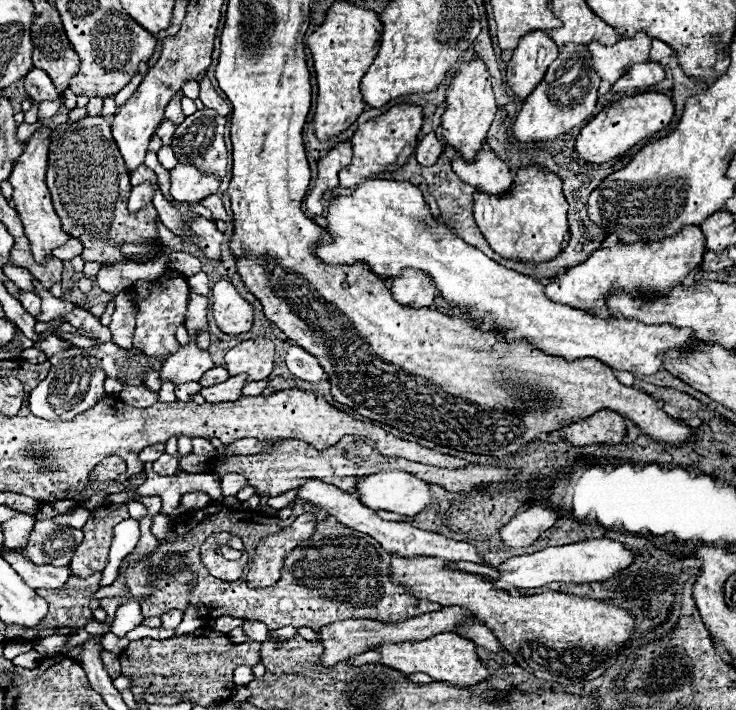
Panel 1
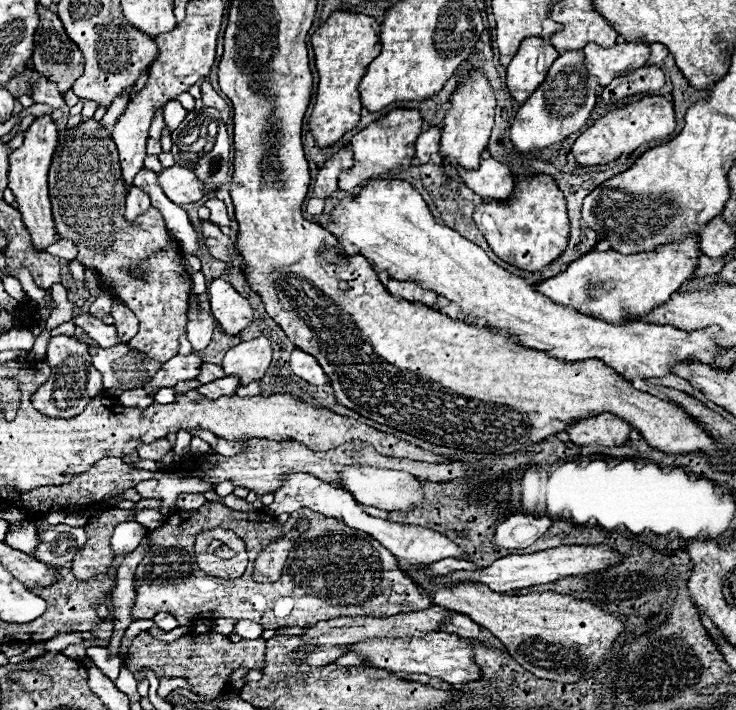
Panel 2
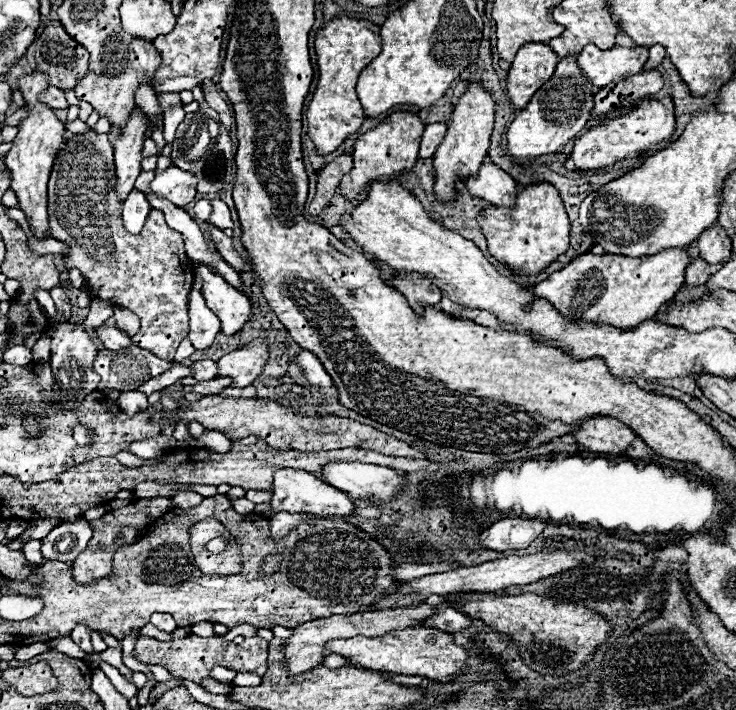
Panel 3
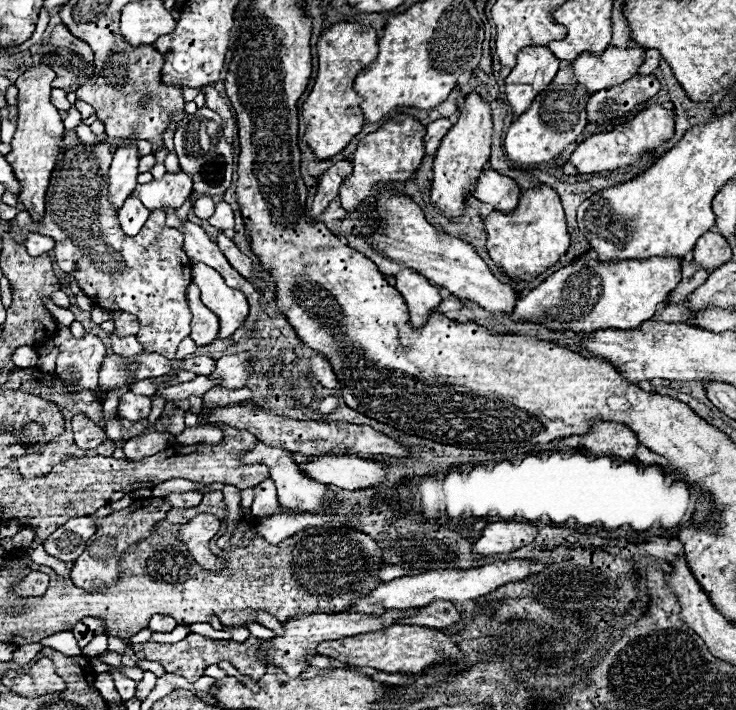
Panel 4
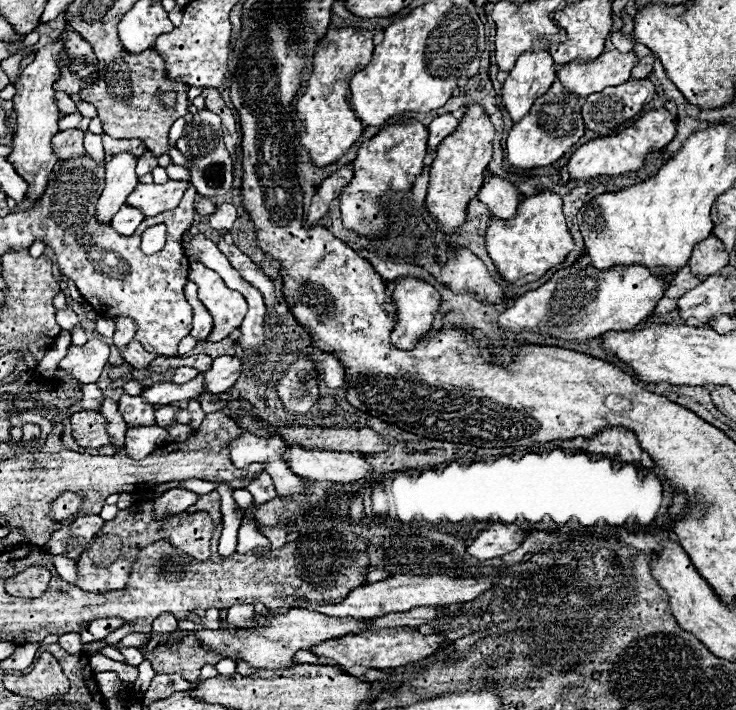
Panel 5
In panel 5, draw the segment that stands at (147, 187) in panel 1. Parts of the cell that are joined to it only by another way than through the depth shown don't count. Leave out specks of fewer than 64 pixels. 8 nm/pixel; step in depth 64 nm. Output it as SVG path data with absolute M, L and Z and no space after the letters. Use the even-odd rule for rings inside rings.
M124 204L124 206L118 210L118 214L114 214L114 218L112 218L112 228L114 228L116 232L120 232L122 236L132 236L144 218L146 218L146 216L144 216L138 208L132 208L132 206Z

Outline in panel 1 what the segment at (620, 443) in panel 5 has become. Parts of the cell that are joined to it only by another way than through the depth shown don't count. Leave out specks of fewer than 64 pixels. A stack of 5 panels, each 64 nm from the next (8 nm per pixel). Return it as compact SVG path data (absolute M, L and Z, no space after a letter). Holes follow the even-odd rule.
M600 410L586 420L570 424L562 430L564 440L572 446L590 446L590 444L620 444L626 436L626 424L618 412Z

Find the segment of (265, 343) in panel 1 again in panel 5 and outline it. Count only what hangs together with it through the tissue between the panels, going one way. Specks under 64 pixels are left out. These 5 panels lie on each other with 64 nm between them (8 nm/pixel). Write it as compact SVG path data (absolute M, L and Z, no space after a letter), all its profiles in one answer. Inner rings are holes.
M218 356L212 362L212 368L204 372L206 390L212 394L220 394L230 390L242 374L242 360L236 356Z

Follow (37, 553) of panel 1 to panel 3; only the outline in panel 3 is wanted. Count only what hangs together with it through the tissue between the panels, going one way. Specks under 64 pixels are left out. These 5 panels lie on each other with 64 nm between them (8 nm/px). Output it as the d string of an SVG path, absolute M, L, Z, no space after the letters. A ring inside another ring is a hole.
M86 520L82 522L62 522L42 540L42 556L46 560L72 562L88 544L92 528Z

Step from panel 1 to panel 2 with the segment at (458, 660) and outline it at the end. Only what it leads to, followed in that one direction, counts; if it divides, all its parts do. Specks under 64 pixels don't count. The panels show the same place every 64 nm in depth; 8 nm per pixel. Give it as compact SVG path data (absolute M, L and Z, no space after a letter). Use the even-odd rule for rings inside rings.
M430 632L422 638L380 638L354 644L350 648L356 654L368 656L368 666L384 668L398 674L428 674L432 678L440 678L452 686L462 686L474 682L482 676L480 666L474 662L472 644L464 642L456 634L448 632Z

